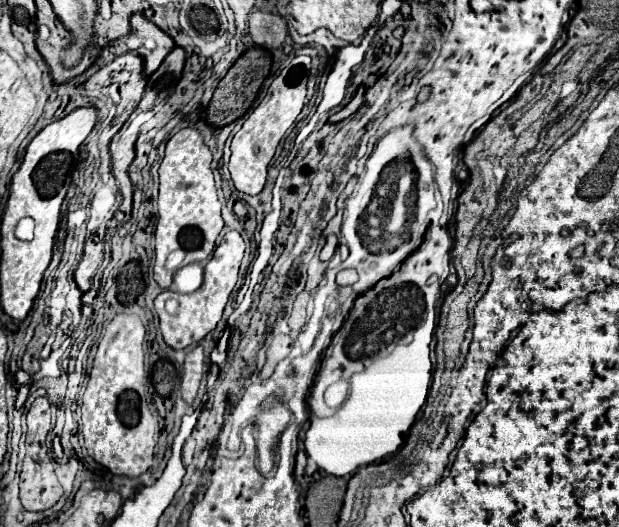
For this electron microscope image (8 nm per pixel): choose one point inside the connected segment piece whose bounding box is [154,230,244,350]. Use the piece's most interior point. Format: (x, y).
(198, 313)

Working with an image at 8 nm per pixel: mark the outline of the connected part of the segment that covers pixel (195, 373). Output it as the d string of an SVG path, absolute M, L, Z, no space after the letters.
M196 346L194 350L188 352L186 362L184 362L180 392L182 392L182 400L186 404L192 404L192 400L196 398L202 374L204 374L204 352L202 352L202 346Z

